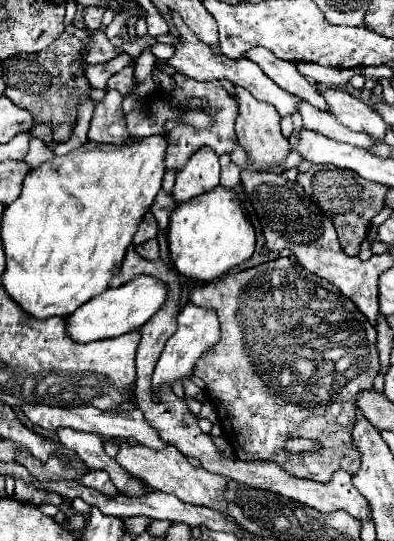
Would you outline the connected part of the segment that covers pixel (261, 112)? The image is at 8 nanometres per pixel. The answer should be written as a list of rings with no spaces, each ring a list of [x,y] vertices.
[[[237,90],[235,98],[239,102],[239,116],[237,116],[235,130],[237,130],[241,148],[249,154],[249,162],[251,162],[253,170],[283,174],[283,162],[291,150],[289,150],[287,138],[281,134],[281,128],[279,128],[281,118],[279,118],[277,110],[273,110],[273,106],[269,106],[267,102],[255,100],[247,90]]]

